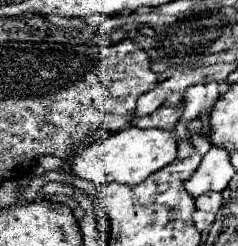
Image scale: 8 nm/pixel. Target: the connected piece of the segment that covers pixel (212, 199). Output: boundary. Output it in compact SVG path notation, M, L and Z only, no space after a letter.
M209 191L209 193L203 193L195 199L195 207L197 209L203 209L203 211L211 211L211 213L217 213L219 207L221 207L221 193L215 193L215 191Z

